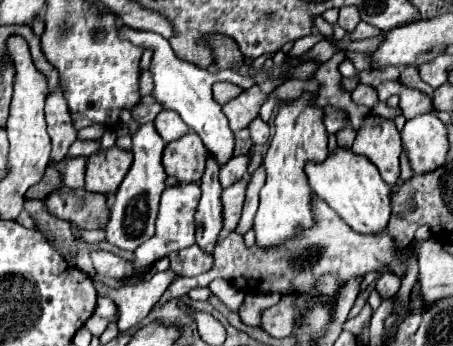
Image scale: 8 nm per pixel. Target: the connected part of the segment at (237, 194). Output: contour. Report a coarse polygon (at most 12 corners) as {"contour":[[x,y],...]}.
{"contour":[[238,180],[222,192],[224,230],[228,236],[242,214],[246,180]]}

